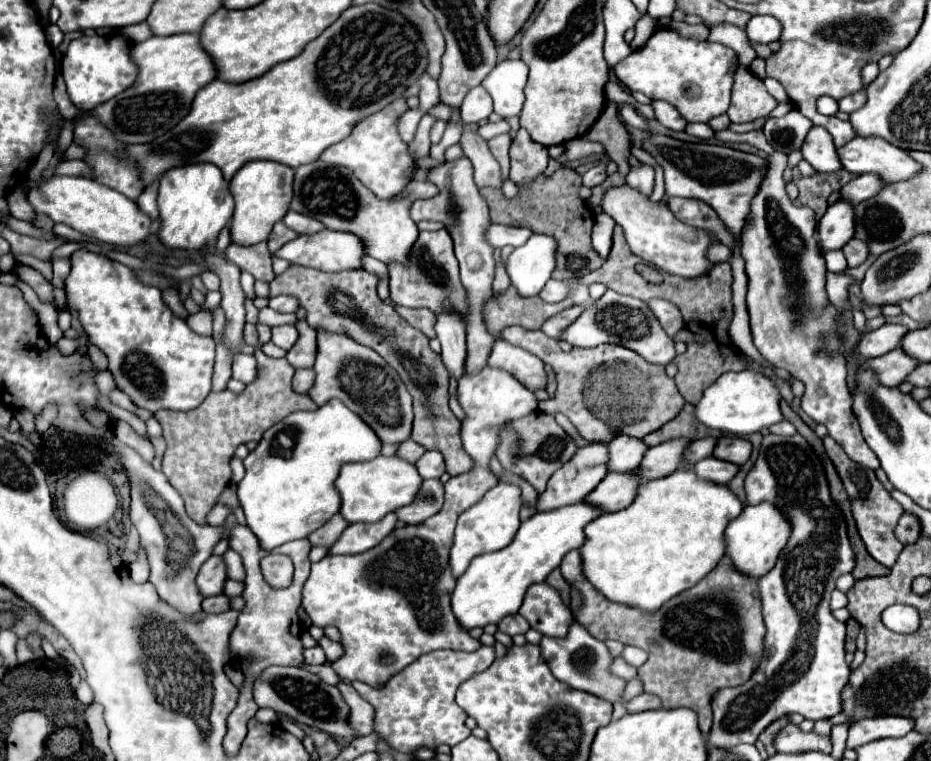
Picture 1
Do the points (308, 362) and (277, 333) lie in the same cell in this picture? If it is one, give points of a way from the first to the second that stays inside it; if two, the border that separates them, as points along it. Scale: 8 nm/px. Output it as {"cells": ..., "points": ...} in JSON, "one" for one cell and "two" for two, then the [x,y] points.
{"cells":"two","points":[[287,352],[292,349],[292,346],[294,346],[294,344],[297,342],[299,336],[298,330],[296,330],[295,325]]}

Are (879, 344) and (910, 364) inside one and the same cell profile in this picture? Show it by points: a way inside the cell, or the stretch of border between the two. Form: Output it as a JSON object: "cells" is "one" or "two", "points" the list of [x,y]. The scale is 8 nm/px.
{"cells":"two","points":[[865,360],[869,360],[870,358],[875,358],[878,356],[883,356],[884,354],[890,352],[890,350],[895,350],[896,348],[900,347]]}

